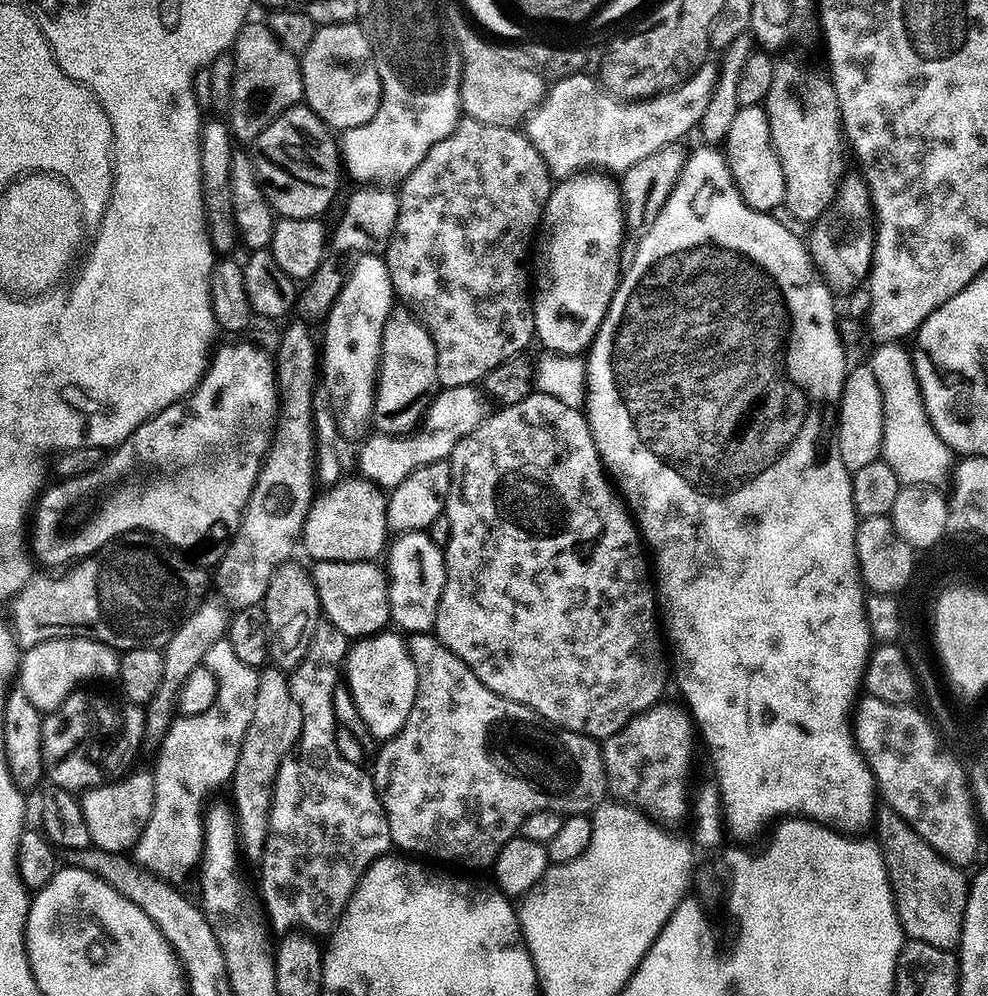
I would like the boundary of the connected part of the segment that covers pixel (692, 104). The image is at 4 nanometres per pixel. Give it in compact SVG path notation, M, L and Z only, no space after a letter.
M705 62L679 88L636 103L616 100L602 90L599 79L591 80L588 74L557 79L547 89L543 102L528 117L526 135L557 181L570 180L596 169L623 174L638 166L642 158L650 158L650 154L683 141L683 136L701 127L719 76L719 67Z

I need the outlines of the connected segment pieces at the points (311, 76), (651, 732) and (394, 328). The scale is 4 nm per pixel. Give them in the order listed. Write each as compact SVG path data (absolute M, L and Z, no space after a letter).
M356 22L321 27L314 42L310 42L310 46L302 53L304 100L307 107L330 129L340 134L366 126L380 109L376 102L376 96L381 92L379 75L372 76L375 67L360 61L360 52L372 49L364 48L364 40L360 40L364 30Z
M661 702L655 708L650 709L649 712L643 712L641 716L634 717L633 720L619 732L617 736L612 736L610 739L603 741L602 748L604 748L604 768L608 771L608 788L607 791L613 792L615 799L619 803L629 805L636 809L637 812L643 812L649 820L656 821L661 826L672 826L668 824L680 824L684 819L686 821L690 816L690 798L688 802L688 775L692 772L692 758L696 754L696 740L698 744L698 732L694 727L694 721L683 707L675 708L674 705L668 704L669 702Z
M393 311L384 331L384 355L380 358L374 420L378 428L380 424L381 433L411 436L423 425L442 385L438 370L438 350L432 332L415 311L400 311Z

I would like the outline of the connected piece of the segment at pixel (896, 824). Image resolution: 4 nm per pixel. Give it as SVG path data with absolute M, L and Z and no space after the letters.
M887 806L879 809L874 821L875 832L888 867L888 878L892 881L896 917L900 919L905 937L947 952L959 949L970 891L965 873L939 856L898 813Z

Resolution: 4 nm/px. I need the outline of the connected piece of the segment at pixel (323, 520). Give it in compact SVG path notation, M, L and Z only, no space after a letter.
M342 479L339 484L325 491L325 496L321 495L312 506L305 522L302 548L313 556L313 561L362 564L379 561L385 555L390 544L388 496L385 489L379 488L371 480L355 479Z

